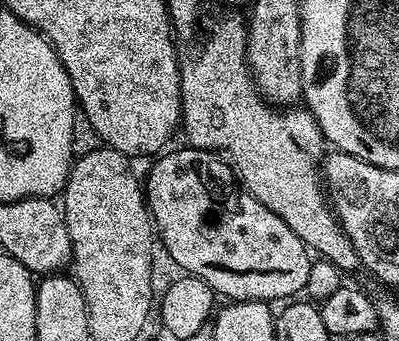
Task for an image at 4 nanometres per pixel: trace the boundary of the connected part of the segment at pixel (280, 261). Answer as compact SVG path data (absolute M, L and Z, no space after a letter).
M183 145L180 151L170 151L160 154L152 162L156 163L152 165L147 179L145 175L145 194L161 247L171 254L180 272L196 275L210 285L216 296L228 295L226 298L231 301L286 300L298 296L295 294L298 291L300 294L307 286L313 262L312 252L303 244L301 237L297 237L297 233L293 233L293 229L289 229L289 225L285 225L277 213L265 209L257 197L248 193L218 154L199 151L190 145Z

